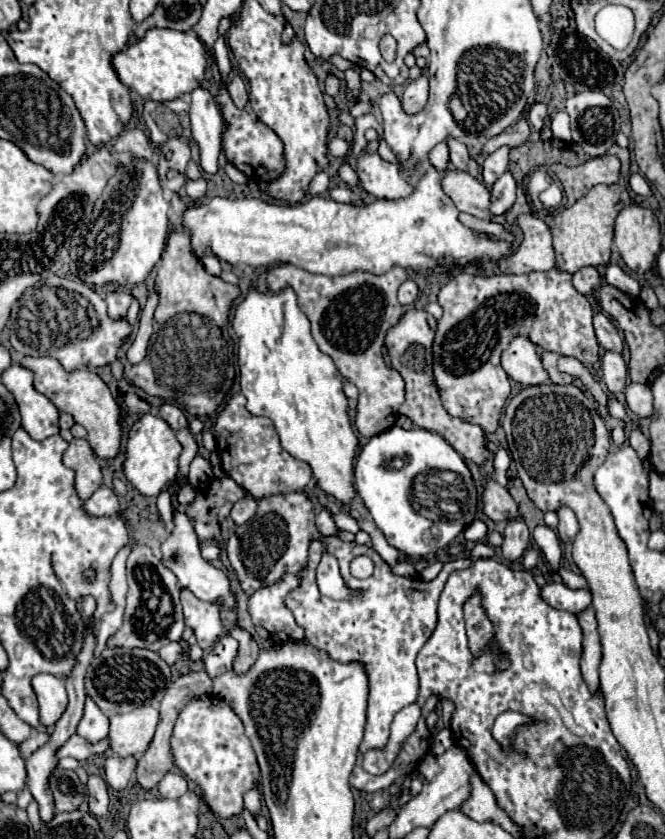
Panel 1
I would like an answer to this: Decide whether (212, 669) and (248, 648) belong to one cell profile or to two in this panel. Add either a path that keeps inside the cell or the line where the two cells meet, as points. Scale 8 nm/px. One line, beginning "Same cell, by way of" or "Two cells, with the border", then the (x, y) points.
Two cells, with the border (227, 633), (231, 634), (236, 639), (236, 642), (238, 642), (237, 656), (233, 661), (232, 670)

